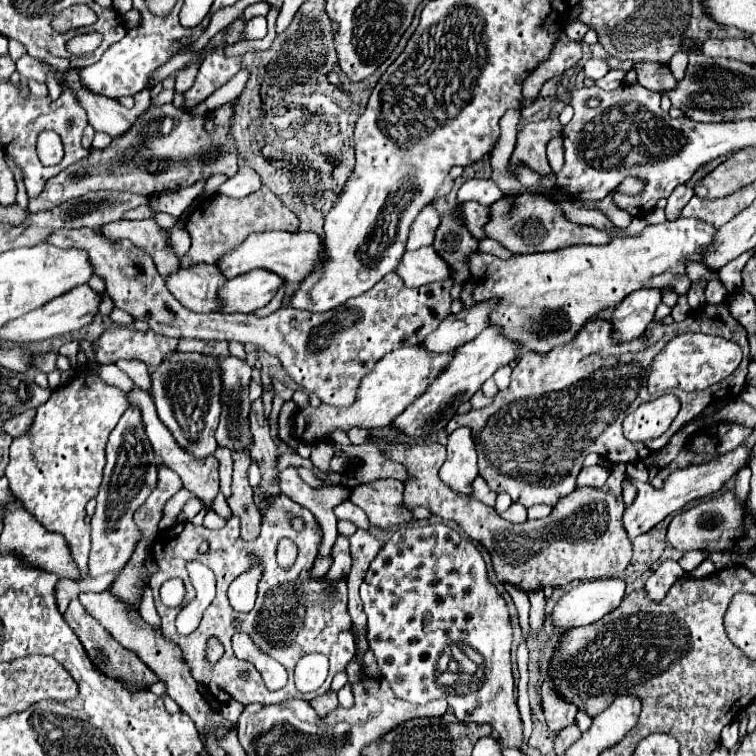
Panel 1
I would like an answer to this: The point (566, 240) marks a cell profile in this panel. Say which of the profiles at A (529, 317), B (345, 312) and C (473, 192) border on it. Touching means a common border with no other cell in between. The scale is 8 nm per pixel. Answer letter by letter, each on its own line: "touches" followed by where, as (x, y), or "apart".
A: touches (565, 247)
B: apart
C: touches (497, 200)

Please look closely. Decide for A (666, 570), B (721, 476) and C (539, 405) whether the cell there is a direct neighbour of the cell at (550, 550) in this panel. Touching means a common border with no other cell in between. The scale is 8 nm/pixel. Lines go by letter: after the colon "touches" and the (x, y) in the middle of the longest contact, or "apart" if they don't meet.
A: apart
B: touches (622, 524)
C: touches (564, 496)

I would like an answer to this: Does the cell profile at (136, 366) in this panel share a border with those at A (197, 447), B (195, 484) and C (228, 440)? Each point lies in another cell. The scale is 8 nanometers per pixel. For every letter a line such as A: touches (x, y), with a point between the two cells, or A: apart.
A: touches (151, 382)
B: touches (143, 390)
C: apart

